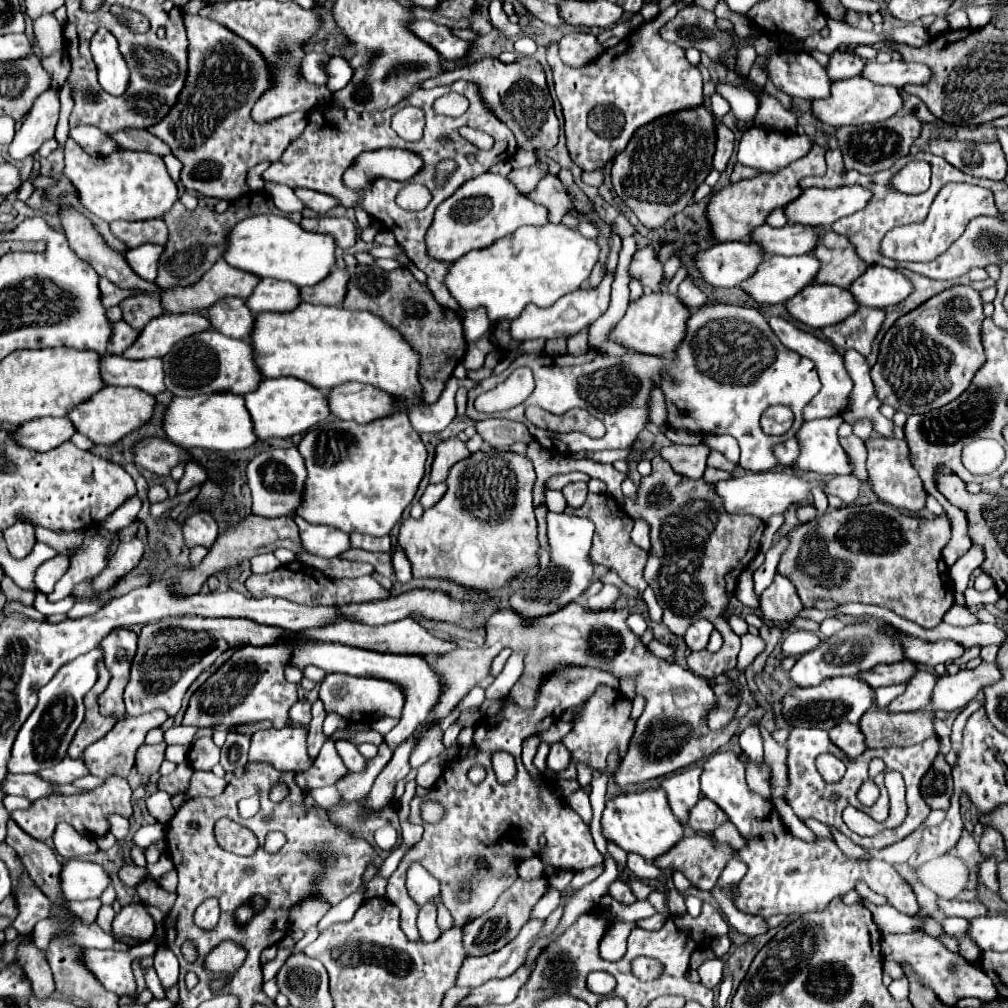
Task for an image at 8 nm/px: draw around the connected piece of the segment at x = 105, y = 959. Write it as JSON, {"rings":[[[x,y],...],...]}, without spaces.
{"rings":[[[158,926],[153,936],[129,952],[115,952],[115,950],[83,950],[85,966],[97,976],[97,980],[111,992],[123,996],[125,984],[127,994],[135,998],[135,978],[131,972],[131,960],[135,956],[153,956],[157,950],[156,940],[164,935],[162,926]]]}

